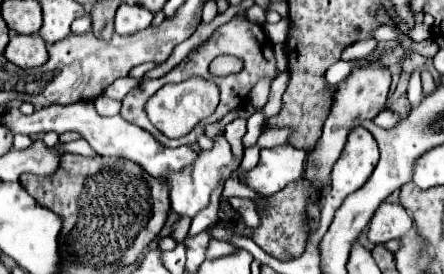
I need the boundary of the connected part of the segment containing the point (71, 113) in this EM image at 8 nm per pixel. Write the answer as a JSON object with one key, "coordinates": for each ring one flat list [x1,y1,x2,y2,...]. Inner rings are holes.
{"coordinates":[[78,101,74,105,50,105,50,107,34,111,34,113,42,113,40,121,38,121,40,131,56,131,58,135,66,133,66,131,78,131,98,155,130,159,154,177,166,177,168,171,180,171,182,167,194,163,196,151,192,151,190,147,168,149,168,147,160,145,148,131,144,131,132,123,126,123,120,115,114,115,114,117,98,115,94,111,92,101]]}

